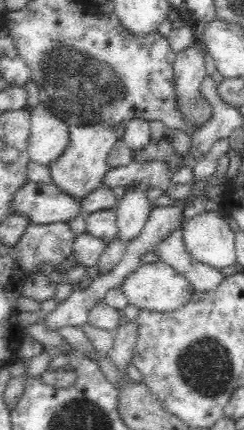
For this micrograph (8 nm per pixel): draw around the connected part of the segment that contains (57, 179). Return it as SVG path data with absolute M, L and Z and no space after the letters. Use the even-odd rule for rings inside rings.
M91 122L70 126L70 142L63 154L48 164L52 183L61 191L83 200L95 188L103 187L102 176L108 168L106 158L113 150L114 144L120 139L116 128L107 122Z

